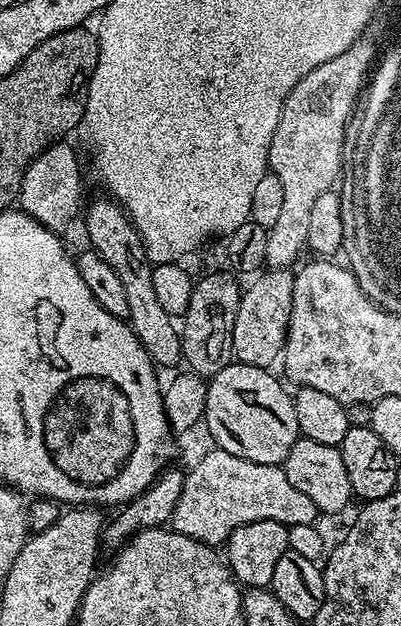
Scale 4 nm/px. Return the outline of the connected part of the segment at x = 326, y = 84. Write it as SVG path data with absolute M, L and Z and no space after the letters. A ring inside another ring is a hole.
M366 42L354 44L345 54L337 54L337 58L329 58L329 62L321 62L317 70L309 70L297 86L285 98L285 106L281 110L281 118L277 122L277 130L273 130L273 142L269 142L269 158L267 167L270 175L281 178L281 210L277 213L277 222L267 229L265 254L266 267L271 270L287 270L291 263L307 248L309 238L309 217L313 205L321 194L332 191L340 179L339 171L343 168L343 139L347 136L347 123L361 100L361 93L369 80L369 73L377 60L377 48Z

